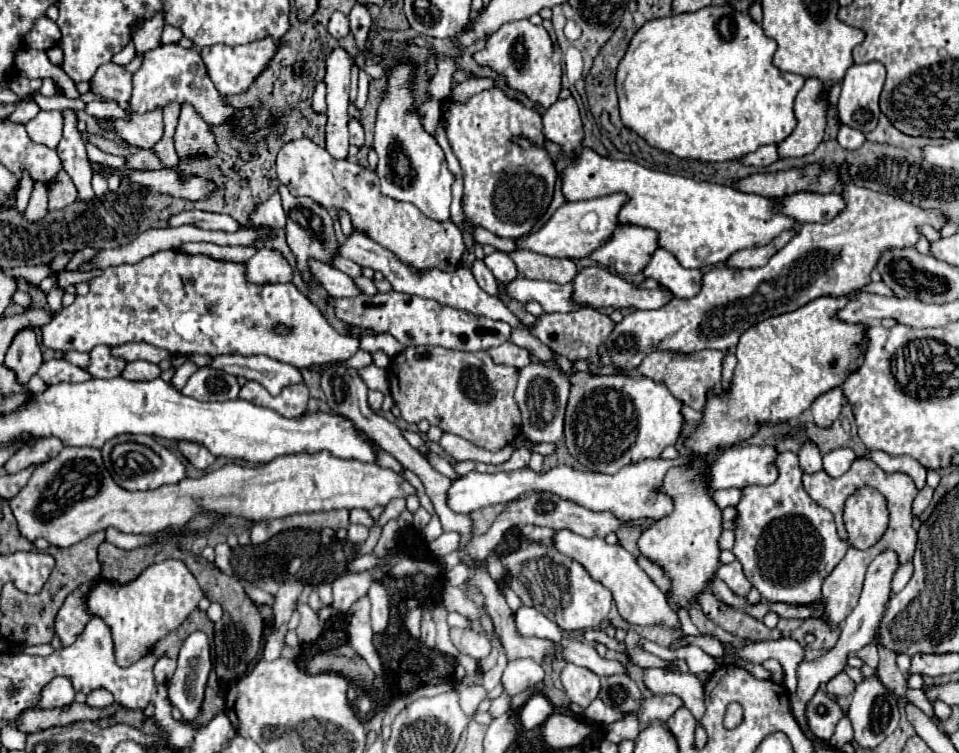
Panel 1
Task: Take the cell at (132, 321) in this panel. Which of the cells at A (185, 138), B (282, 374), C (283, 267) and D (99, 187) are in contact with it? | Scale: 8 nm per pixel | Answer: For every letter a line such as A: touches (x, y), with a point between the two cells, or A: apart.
A: apart
B: touches (260, 354)
C: touches (260, 284)
D: apart

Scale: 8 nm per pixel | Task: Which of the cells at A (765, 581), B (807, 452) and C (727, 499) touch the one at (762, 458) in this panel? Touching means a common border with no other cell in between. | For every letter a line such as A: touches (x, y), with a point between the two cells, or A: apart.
A: touches (770, 483)
B: apart
C: touches (727, 488)

